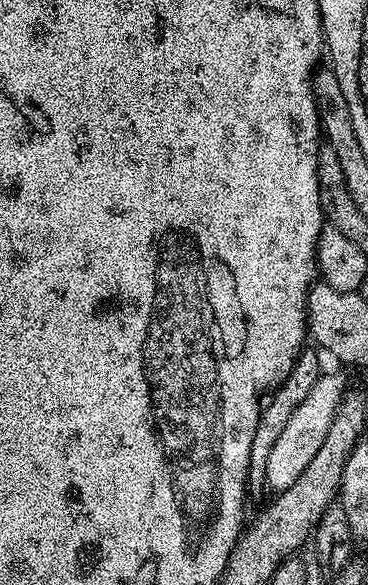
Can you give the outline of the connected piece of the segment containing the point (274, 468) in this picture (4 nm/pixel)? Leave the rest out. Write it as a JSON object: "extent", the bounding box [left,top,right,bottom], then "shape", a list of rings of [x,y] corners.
{"extent":[266,373,350,492],"shape":[[[321,373],[320,378],[314,384],[314,389],[308,393],[306,400],[294,410],[294,416],[286,422],[286,428],[282,430],[282,436],[278,436],[273,451],[266,460],[267,489],[272,492],[279,492],[290,488],[298,476],[305,471],[310,460],[322,447],[323,440],[330,430],[335,412],[342,404],[343,396],[350,389],[348,378],[344,374]]]}

